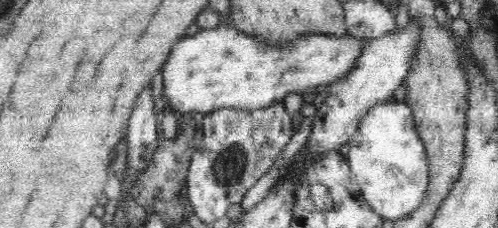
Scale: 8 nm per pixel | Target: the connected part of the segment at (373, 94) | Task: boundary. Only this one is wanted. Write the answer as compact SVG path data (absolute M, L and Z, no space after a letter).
M415 24L402 29L398 34L389 34L380 38L373 38L369 47L363 52L355 68L346 78L340 79L327 87L327 93L317 104L317 112L313 119L313 131L309 137L314 151L324 153L327 149L345 149L346 142L357 131L359 121L373 105L387 102L393 89L401 86L401 79L407 73L407 61L415 47Z

